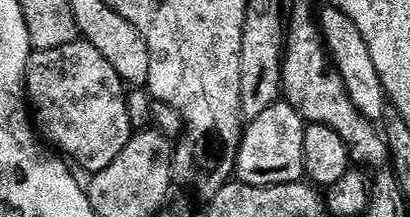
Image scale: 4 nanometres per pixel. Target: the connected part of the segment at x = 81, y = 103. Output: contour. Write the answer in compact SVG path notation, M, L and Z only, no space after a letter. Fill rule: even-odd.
M78 41L59 49L33 51L25 70L25 93L31 122L38 136L62 156L77 161L83 169L94 173L107 169L107 165L111 165L111 161L127 149L135 134L129 116L127 88L121 82L119 73L115 73L115 69L111 69L111 64L104 59L103 53L90 43Z

